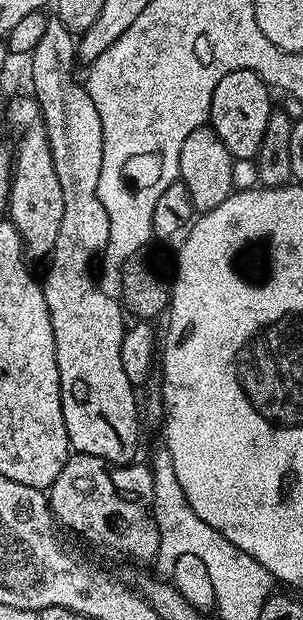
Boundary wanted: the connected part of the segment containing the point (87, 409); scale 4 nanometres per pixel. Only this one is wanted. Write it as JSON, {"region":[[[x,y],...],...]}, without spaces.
{"region":[[[50,18],[39,43],[35,45],[35,50],[27,57],[29,80],[33,83],[31,92],[37,105],[41,107],[41,117],[51,146],[51,158],[55,162],[55,174],[59,177],[59,190],[63,190],[63,218],[59,218],[59,234],[55,234],[55,246],[47,257],[49,273],[45,280],[43,276],[43,287],[57,347],[63,422],[67,426],[70,449],[74,453],[97,455],[112,466],[129,465],[134,463],[136,456],[133,455],[137,452],[139,396],[123,370],[123,358],[119,358],[119,350],[123,350],[123,334],[127,327],[126,313],[118,297],[108,296],[89,273],[89,263],[92,262],[93,255],[100,248],[102,251],[109,243],[109,215],[107,210],[103,210],[103,202],[99,202],[97,193],[99,170],[103,170],[105,131],[103,122],[99,122],[99,110],[95,110],[95,102],[91,102],[91,94],[80,79],[73,80],[73,66],[77,66],[78,62],[74,33],[69,32],[61,20]]]}

